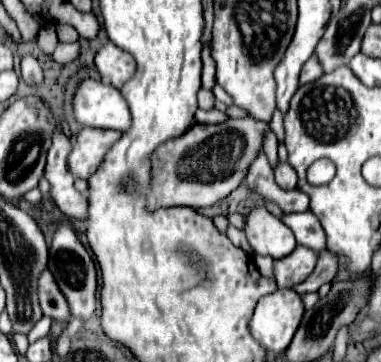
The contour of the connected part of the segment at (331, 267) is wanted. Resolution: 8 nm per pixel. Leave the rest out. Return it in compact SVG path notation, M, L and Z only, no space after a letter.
M324 249L324 251L320 251L320 255L318 255L318 265L316 265L316 269L312 271L312 275L310 275L304 283L294 285L292 289L294 289L296 293L300 293L300 295L302 295L302 293L314 293L314 291L318 291L324 283L330 283L330 281L334 279L336 271L338 271L336 257L332 257L332 253L326 253L326 249Z

